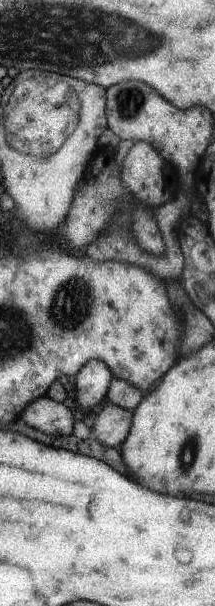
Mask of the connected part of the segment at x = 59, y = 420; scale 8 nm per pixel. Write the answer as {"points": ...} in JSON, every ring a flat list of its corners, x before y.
{"points":[[46,396,26,405,20,417,30,428,51,437,72,435,75,421,70,409]]}

